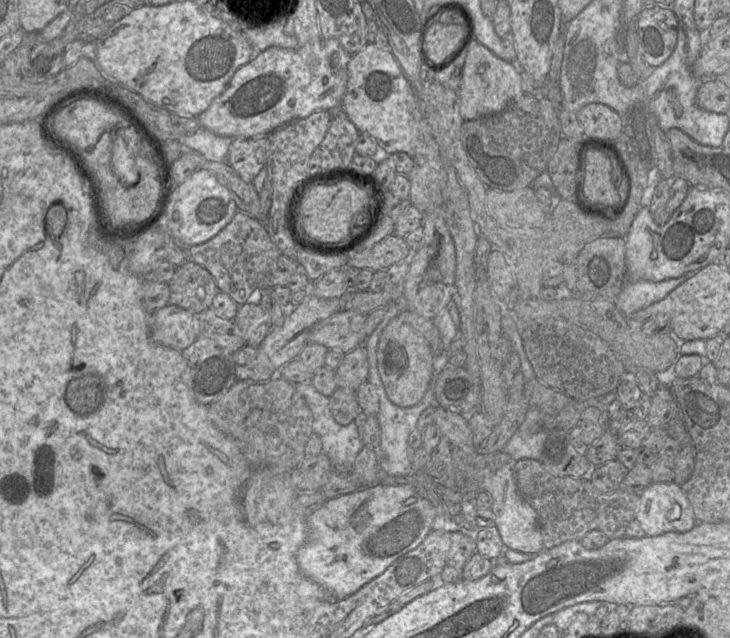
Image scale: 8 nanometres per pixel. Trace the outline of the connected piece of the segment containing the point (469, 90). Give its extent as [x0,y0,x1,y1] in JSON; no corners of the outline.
[457,39,525,120]

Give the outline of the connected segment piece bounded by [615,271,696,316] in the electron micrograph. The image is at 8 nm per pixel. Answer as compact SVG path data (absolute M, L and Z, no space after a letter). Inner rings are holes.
M690 271L678 278L663 281L628 280L615 300L617 308L625 315L636 312L664 299L675 288L692 277L696 271Z

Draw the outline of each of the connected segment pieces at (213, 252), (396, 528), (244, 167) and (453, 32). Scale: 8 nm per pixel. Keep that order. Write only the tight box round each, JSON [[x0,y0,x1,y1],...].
[[187,211,283,305],[297,483,434,600],[226,136,267,183],[425,22,464,67]]

